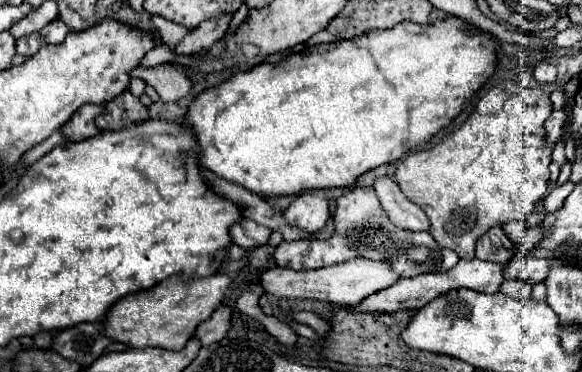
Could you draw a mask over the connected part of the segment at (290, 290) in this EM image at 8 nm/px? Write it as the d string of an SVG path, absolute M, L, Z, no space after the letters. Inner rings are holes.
M353 258L343 264L325 266L319 270L291 270L291 268L269 268L259 274L259 284L265 292L277 296L277 298L309 298L339 306L355 306L369 294L383 290L391 284L395 284L399 276L389 268L387 262L375 262L367 258Z

